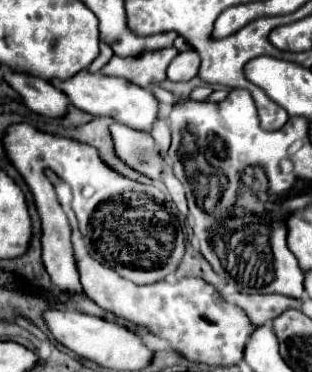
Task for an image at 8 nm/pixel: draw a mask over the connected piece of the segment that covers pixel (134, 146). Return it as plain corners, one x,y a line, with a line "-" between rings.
112,124
110,130
112,130
112,136
116,134
116,130
120,130
120,140
116,140
116,136
114,136
114,148
116,148
116,154
124,162
128,162
132,168
136,168
138,172
142,172
150,178
160,178
164,162
156,154
154,140
150,134
122,128
116,124

